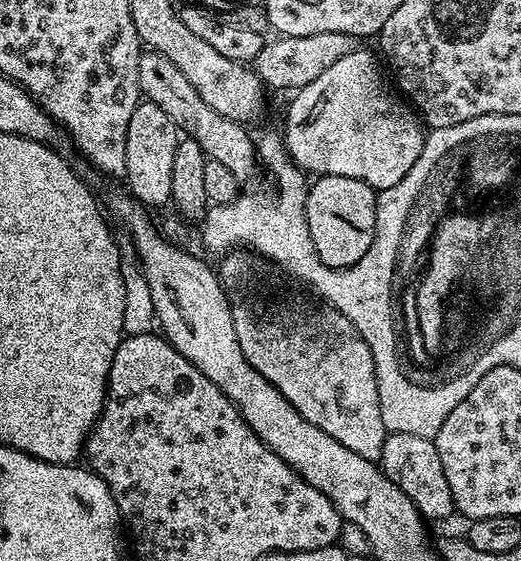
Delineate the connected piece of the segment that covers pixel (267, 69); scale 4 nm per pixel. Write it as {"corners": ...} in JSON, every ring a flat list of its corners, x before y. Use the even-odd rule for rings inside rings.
{"corners":[[329,32,328,34,308,34,307,36,283,36,279,35,278,40,267,39,263,43,260,54,252,61,254,73,261,78,263,85,267,89,270,88,290,88,289,90,297,90,308,86,308,82,312,82,316,78,320,78,320,74,324,74,324,70,329,70,335,62,340,62,340,58,344,58,346,54,352,54,359,51,360,40,357,36,349,36,348,34,340,34,339,32]]}

